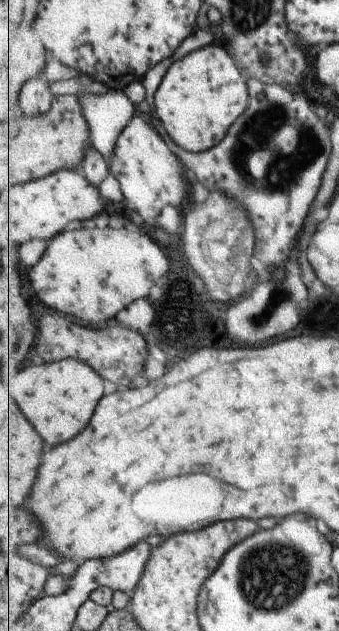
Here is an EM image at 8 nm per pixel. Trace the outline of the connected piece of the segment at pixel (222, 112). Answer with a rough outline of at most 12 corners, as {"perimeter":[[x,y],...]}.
{"perimeter":[[226,45],[172,63],[154,113],[176,145],[209,151],[246,112]]}

